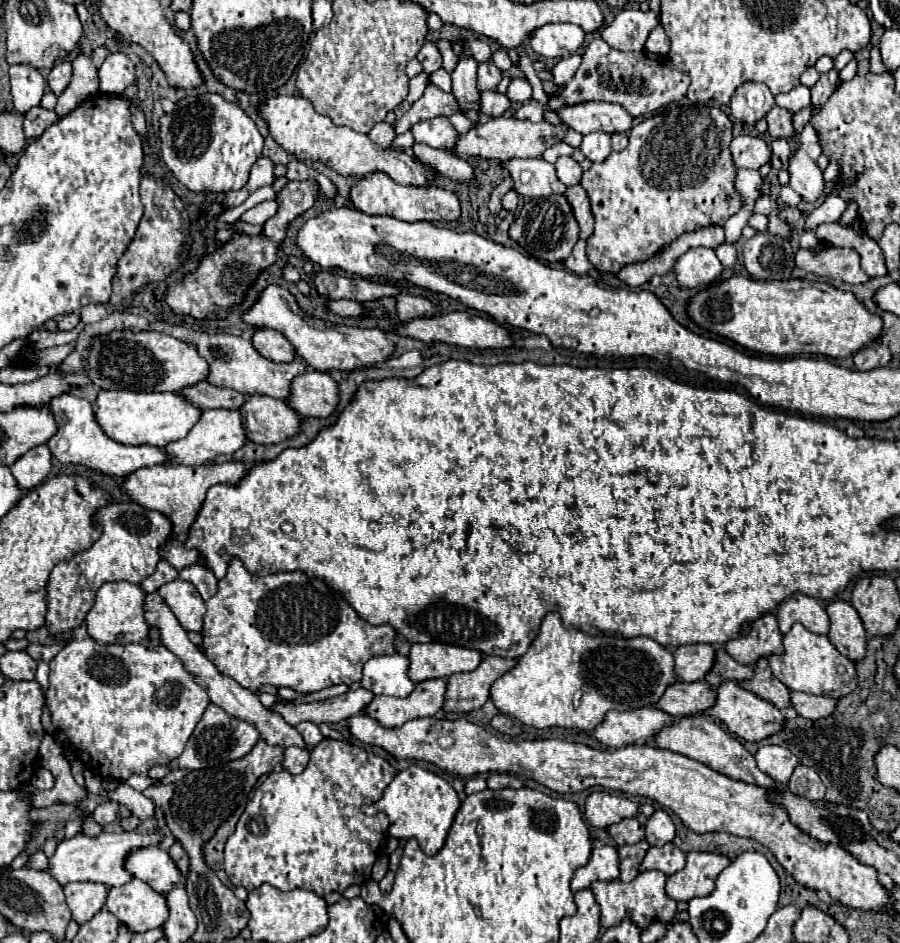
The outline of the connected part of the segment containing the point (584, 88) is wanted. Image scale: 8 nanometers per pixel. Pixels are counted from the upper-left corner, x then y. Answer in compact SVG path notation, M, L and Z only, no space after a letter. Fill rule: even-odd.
M594 36L584 48L582 64L574 80L566 84L566 90L560 96L548 100L548 108L558 110L562 104L600 100L600 102L614 102L624 106L632 118L638 116L646 118L652 116L658 108L682 100L686 96L688 86L690 86L690 76L676 70L668 56L656 56L646 50L620 52L610 48L600 36Z

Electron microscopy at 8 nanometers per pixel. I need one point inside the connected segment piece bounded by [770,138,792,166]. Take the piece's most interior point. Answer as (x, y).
(780, 147)

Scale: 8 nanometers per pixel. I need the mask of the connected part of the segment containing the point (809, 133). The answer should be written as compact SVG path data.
M806 124L800 132L800 146L790 158L788 172L790 172L790 188L802 196L804 202L816 202L824 192L822 170L816 164L816 158L822 154L818 144L816 130Z

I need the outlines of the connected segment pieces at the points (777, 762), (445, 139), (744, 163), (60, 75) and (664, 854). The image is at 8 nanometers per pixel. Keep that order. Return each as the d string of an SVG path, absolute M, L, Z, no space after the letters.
M762 746L754 754L754 758L758 762L758 768L764 774L768 774L774 782L780 782L780 784L786 784L794 768L798 766L798 758L782 746Z
M446 116L416 122L410 128L410 132L414 134L416 142L424 142L432 148L442 148L442 150L452 148L458 138L458 132L454 130L454 126L450 124L450 120Z
M736 136L730 144L734 162L738 168L758 170L762 164L770 162L770 148L764 138L758 136Z
M64 60L64 62L60 62L58 66L54 66L50 70L50 74L48 74L48 86L58 96L58 94L64 92L64 88L70 82L70 78L72 78L72 64L68 60Z
M672 842L666 846L650 846L644 862L640 862L640 870L660 870L666 876L682 870L686 864L686 854L676 848Z

